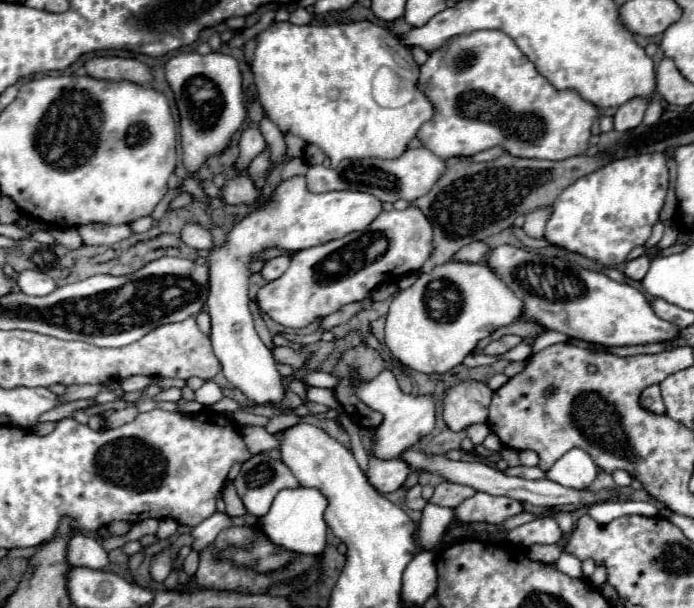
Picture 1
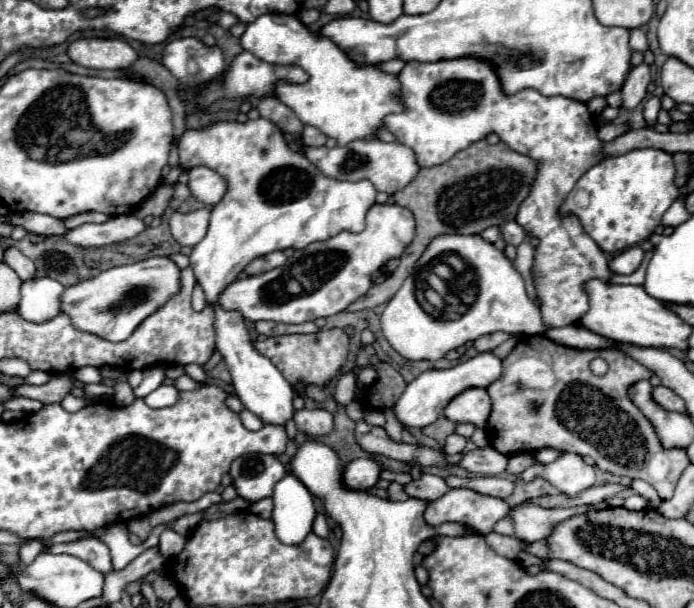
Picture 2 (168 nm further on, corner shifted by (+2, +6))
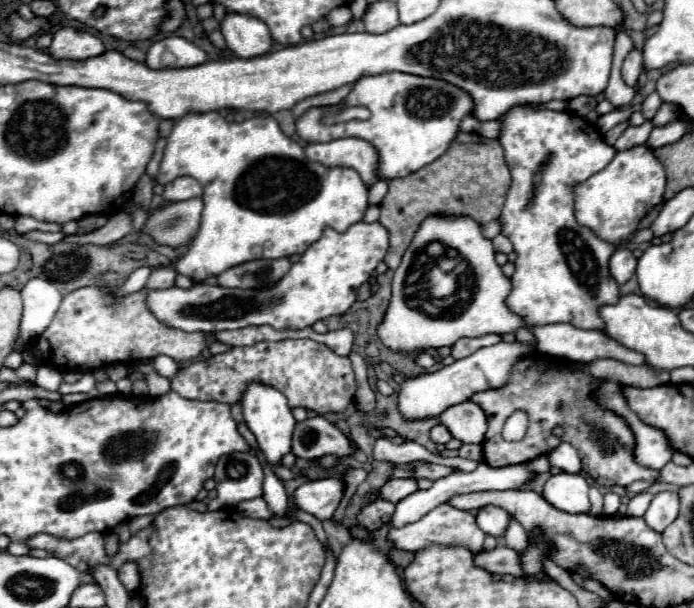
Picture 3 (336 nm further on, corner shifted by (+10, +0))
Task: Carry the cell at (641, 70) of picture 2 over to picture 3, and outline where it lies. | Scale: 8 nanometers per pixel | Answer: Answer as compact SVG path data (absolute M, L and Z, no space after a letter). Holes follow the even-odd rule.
M633 48L625 60L623 60L623 66L621 66L621 74L623 74L623 80L629 84L629 86L635 86L637 84L637 78L641 74L641 52L637 48Z

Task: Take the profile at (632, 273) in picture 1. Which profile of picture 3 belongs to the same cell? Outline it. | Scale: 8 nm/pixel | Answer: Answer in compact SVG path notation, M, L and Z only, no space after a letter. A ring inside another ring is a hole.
M617 248L615 254L611 256L609 270L619 284L625 284L637 270L637 258L633 256L631 248Z

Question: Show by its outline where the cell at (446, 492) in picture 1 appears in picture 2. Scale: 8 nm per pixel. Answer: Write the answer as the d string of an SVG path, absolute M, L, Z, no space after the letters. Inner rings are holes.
M423 474L419 480L413 480L409 486L405 486L405 490L413 498L419 498L419 500L425 500L425 502L435 502L445 492L449 492L449 486L441 476Z

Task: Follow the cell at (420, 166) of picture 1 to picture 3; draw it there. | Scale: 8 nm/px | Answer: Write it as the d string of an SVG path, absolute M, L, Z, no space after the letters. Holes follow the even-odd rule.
M339 138L321 144L307 144L305 154L309 160L321 162L325 166L355 168L367 186L379 180L377 150L361 138Z

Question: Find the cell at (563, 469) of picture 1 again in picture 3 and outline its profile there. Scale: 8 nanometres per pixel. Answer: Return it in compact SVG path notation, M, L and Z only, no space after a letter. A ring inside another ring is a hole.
M553 474L545 484L545 500L563 512L587 514L591 510L589 482L583 474Z

